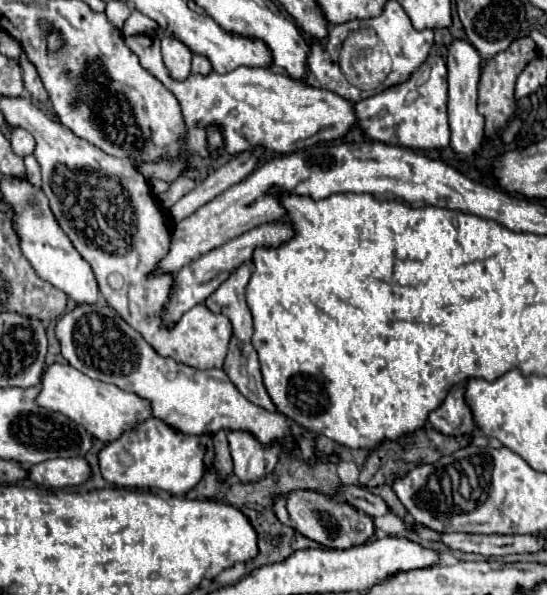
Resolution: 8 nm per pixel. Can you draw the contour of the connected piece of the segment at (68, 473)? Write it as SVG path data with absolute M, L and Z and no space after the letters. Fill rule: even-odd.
M55 458L29 468L29 478L47 488L79 486L91 478L91 466L85 458Z

